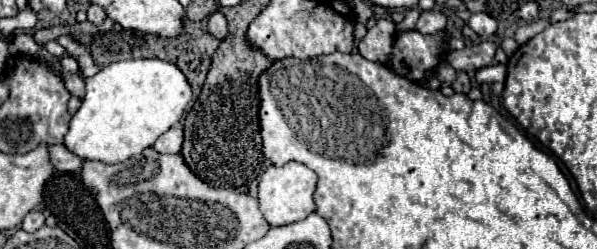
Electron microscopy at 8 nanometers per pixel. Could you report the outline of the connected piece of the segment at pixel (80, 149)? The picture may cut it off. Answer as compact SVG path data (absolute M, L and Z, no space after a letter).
M158 58L112 62L92 78L82 78L86 96L64 136L64 146L82 160L120 164L140 154L184 116L192 98L186 76L174 64Z

